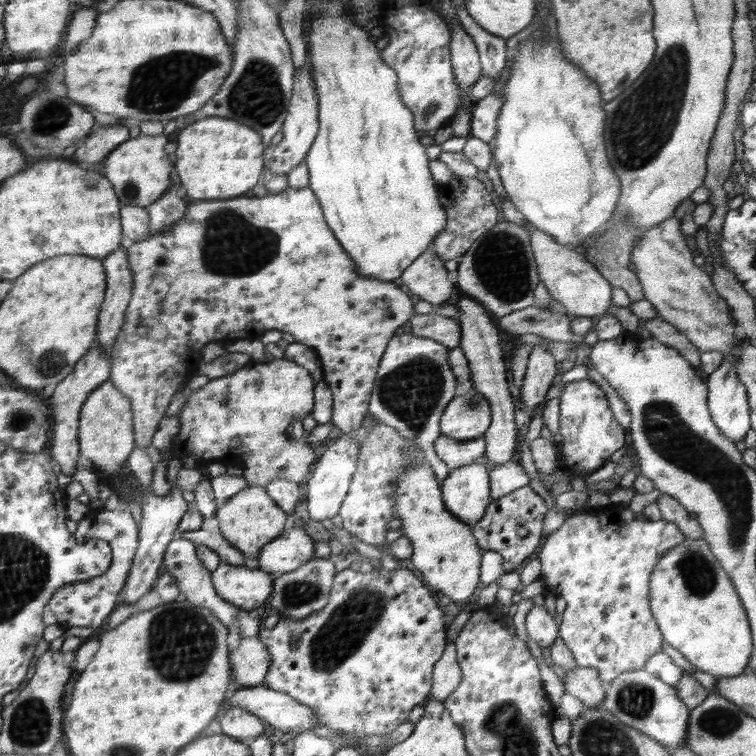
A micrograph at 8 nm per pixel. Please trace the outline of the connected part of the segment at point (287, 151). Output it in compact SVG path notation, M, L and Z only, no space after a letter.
M307 62L297 70L295 91L292 95L291 108L288 111L287 122L283 126L283 138L273 148L268 149L268 168L276 174L287 175L292 168L307 159L312 143L319 132L319 95L314 83L314 67Z

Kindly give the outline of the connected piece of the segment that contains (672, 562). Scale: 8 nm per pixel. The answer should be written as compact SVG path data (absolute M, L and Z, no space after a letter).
M685 538L679 546L664 552L652 569L648 588L650 608L664 640L681 652L694 667L716 678L733 677L746 670L754 651L749 620L734 582L706 539Z

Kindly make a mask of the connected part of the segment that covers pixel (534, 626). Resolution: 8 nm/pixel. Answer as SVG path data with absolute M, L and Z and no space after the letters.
M529 604L525 619L528 637L536 642L540 648L549 650L559 637L559 626L548 613L544 605Z

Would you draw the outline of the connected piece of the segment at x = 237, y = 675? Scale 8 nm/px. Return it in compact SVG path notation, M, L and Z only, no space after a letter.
M258 637L240 638L237 648L229 653L233 680L243 688L263 684L271 668L271 655Z

